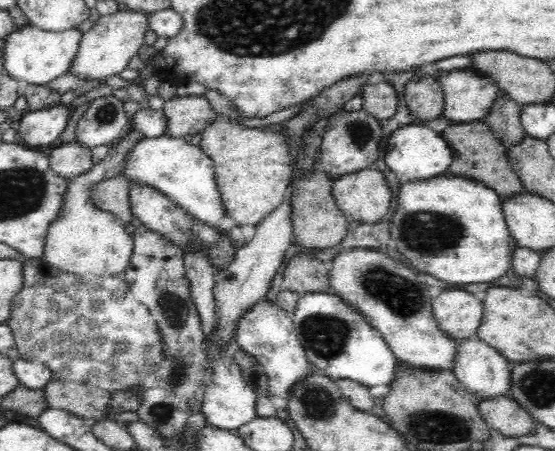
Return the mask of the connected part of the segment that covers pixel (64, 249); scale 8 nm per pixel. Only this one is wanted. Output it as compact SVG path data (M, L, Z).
M136 129L132 130L130 136L109 150L102 162L93 164L90 170L68 180L62 212L49 225L46 232L45 248L40 258L42 261L58 271L82 276L82 278L85 275L98 278L103 275L122 275L129 266L133 252L132 238L115 217L96 209L92 203L91 190L95 184L120 175L126 154L132 150L138 140L142 139L142 133L138 133Z

